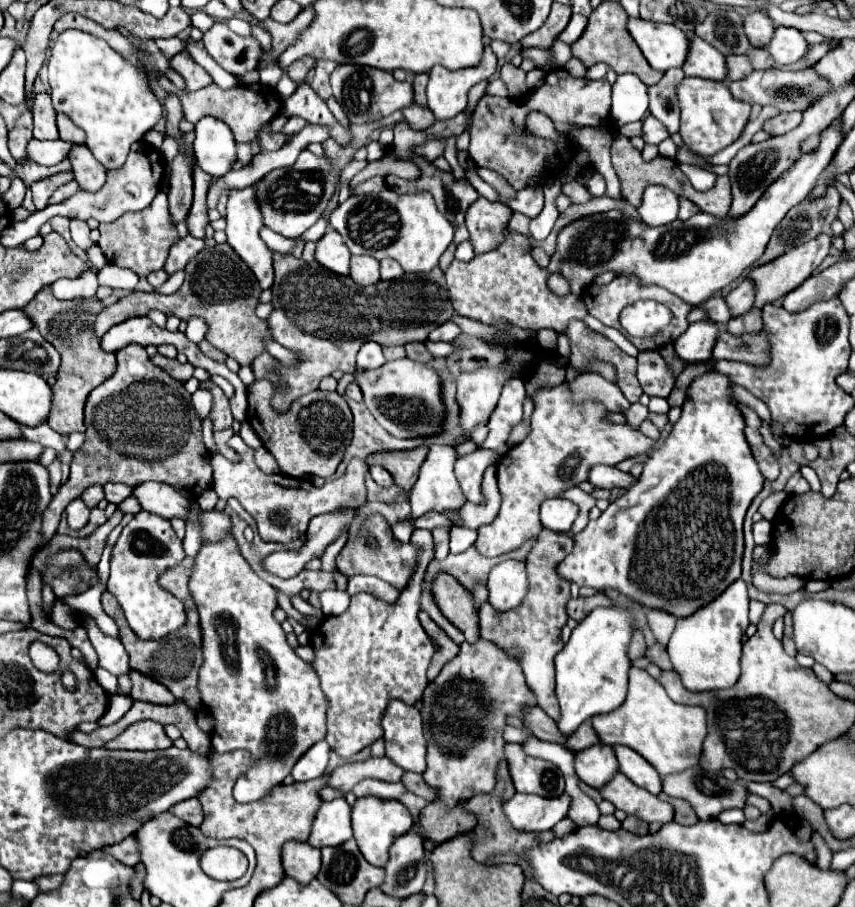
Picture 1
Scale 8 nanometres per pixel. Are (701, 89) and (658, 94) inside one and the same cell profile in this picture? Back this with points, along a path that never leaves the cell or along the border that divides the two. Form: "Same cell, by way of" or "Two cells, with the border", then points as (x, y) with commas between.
Two cells, with the border (678, 132), (680, 130), (680, 108), (677, 88), (683, 81), (683, 78), (686, 77)

